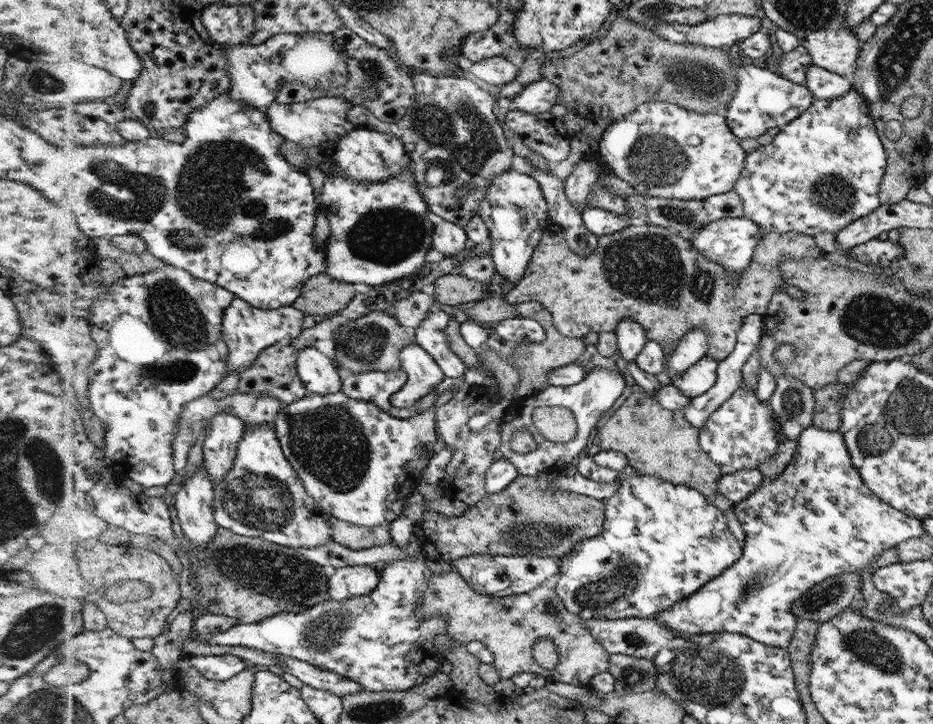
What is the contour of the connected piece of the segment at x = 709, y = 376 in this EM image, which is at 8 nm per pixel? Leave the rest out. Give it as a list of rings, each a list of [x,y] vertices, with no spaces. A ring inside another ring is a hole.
[[[704,355],[681,375],[674,375],[670,378],[671,384],[677,386],[684,393],[684,396],[696,398],[714,386],[718,378],[718,363],[716,359]]]

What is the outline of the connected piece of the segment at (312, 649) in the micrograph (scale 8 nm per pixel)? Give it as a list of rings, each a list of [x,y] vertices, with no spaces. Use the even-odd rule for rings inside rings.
[[[418,487],[415,488],[404,504],[403,514],[389,524],[391,542],[394,546],[400,547],[407,557],[384,562],[379,566],[378,584],[369,593],[341,601],[326,598],[324,602],[312,606],[310,610],[278,613],[260,624],[241,624],[228,631],[218,632],[216,635],[200,637],[201,640],[212,645],[249,647],[277,656],[285,655],[304,660],[318,668],[324,668],[359,682],[364,686],[364,691],[405,692],[426,683],[438,672],[442,660],[446,660],[442,658],[435,643],[436,638],[446,632],[446,620],[442,616],[430,616],[428,620],[416,616],[416,608],[419,608],[423,594],[434,575],[427,567],[426,559],[419,557],[422,543],[418,539],[417,524],[423,518],[424,501],[423,493],[419,492]]]

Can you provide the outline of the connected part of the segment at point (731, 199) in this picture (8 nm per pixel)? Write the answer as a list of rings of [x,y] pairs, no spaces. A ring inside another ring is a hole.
[[[734,191],[708,196],[703,200],[679,200],[659,197],[644,198],[644,196],[638,196],[638,194],[630,194],[627,197],[627,202],[628,209],[632,210],[634,220],[639,221],[639,223],[658,225],[674,230],[686,238],[690,237],[691,232],[700,230],[705,224],[710,224],[720,219],[742,217],[744,215],[742,198]]]

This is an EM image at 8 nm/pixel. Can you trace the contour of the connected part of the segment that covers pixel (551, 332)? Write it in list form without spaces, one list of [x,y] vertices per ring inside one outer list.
[[[540,308],[532,318],[536,319],[543,326],[546,338],[539,343],[524,343],[524,345],[518,345],[516,351],[512,353],[512,357],[510,357],[509,361],[514,364],[515,369],[518,368],[521,376],[521,381],[512,394],[514,399],[527,396],[534,398],[544,386],[548,386],[547,376],[551,370],[578,362],[580,359],[585,358],[583,339],[565,337],[563,334],[560,334],[560,331],[554,326],[553,318],[549,310]]]

